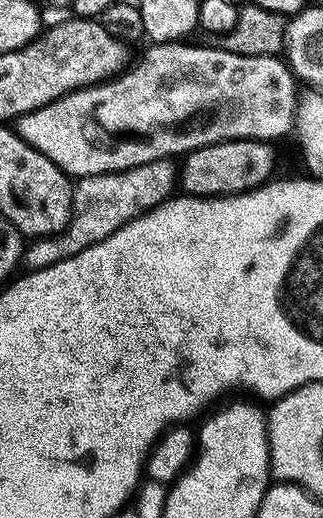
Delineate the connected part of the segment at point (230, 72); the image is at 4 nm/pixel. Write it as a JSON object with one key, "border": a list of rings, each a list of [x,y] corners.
{"border":[[[175,43],[150,47],[150,50],[146,53],[146,58],[134,70],[132,69],[107,80],[105,83],[98,83],[89,89],[80,89],[76,93],[69,93],[61,101],[54,101],[51,105],[45,105],[43,109],[36,109],[32,113],[22,114],[16,121],[18,137],[36,151],[40,151],[48,159],[52,159],[52,163],[56,163],[56,167],[64,170],[67,177],[81,179],[95,177],[96,175],[108,175],[109,173],[127,173],[136,167],[144,167],[157,161],[175,159],[174,157],[178,156],[178,158],[181,158],[183,155],[192,154],[198,149],[207,148],[209,145],[214,144],[224,144],[226,141],[258,140],[278,143],[281,137],[288,135],[290,137],[295,132],[298,98],[300,96],[299,82],[296,80],[289,64],[277,56],[245,57],[244,55],[230,54],[228,51],[213,47],[193,49],[190,43]]]}

